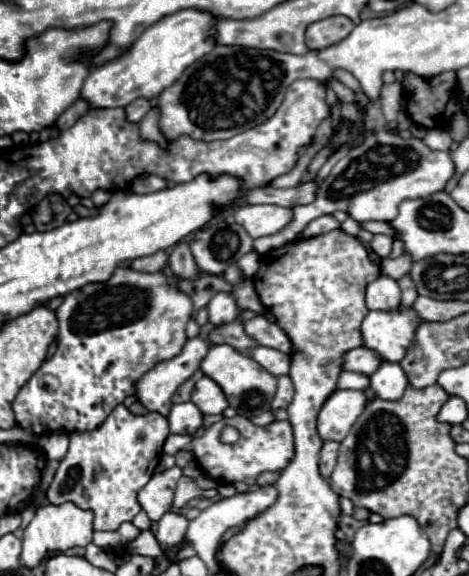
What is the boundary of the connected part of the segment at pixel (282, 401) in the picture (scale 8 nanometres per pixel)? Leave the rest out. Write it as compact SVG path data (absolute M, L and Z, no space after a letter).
M281 376L279 384L277 384L277 394L271 402L271 410L279 410L279 408L287 408L289 402L293 398L293 382L289 376Z

